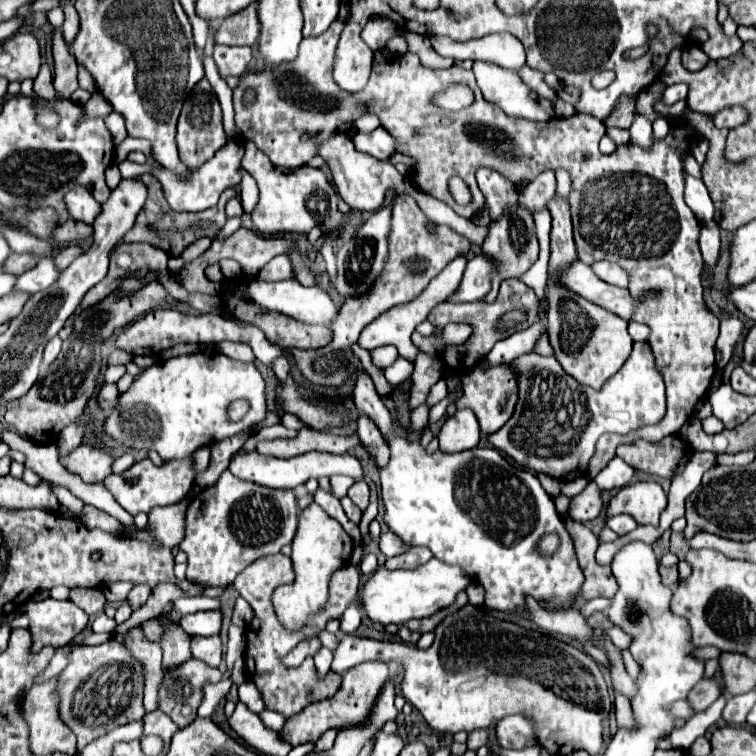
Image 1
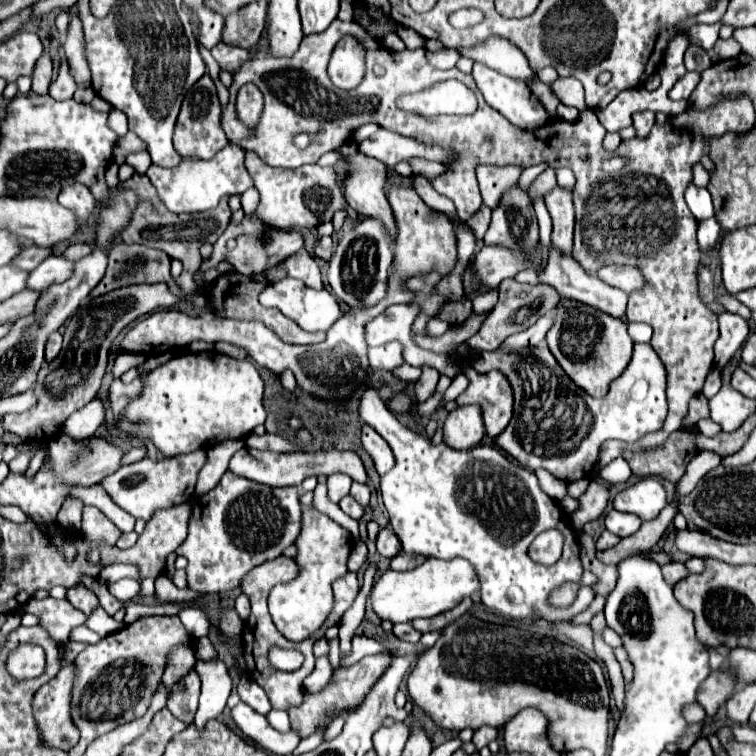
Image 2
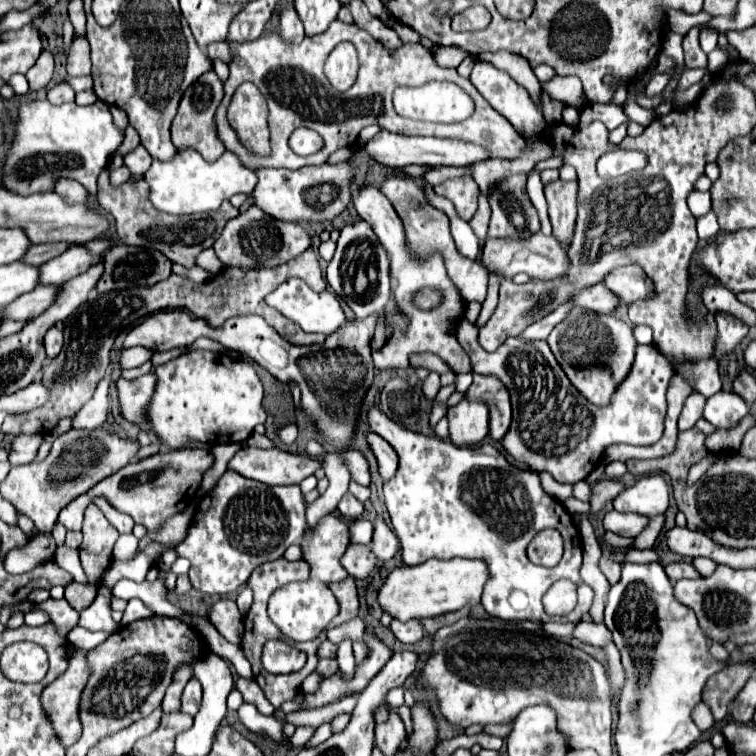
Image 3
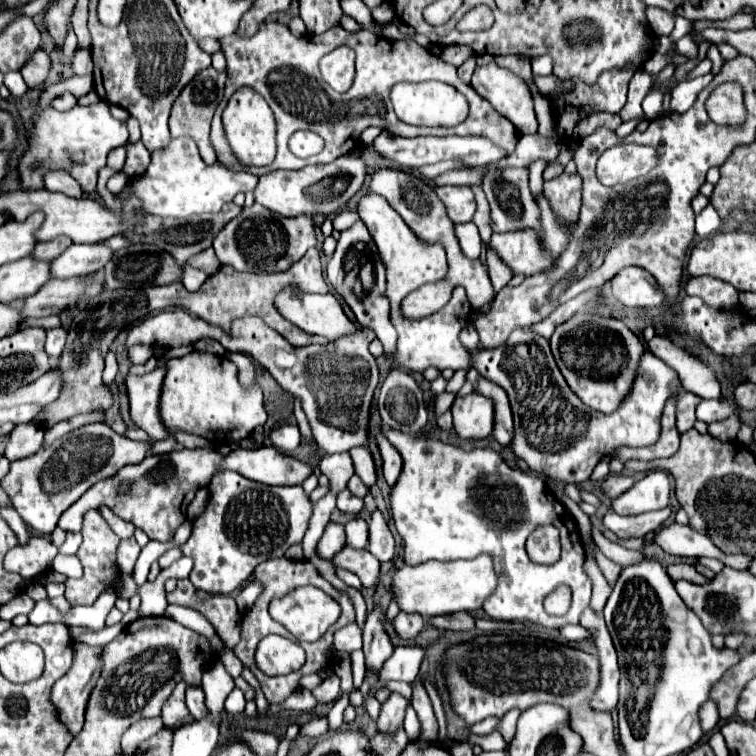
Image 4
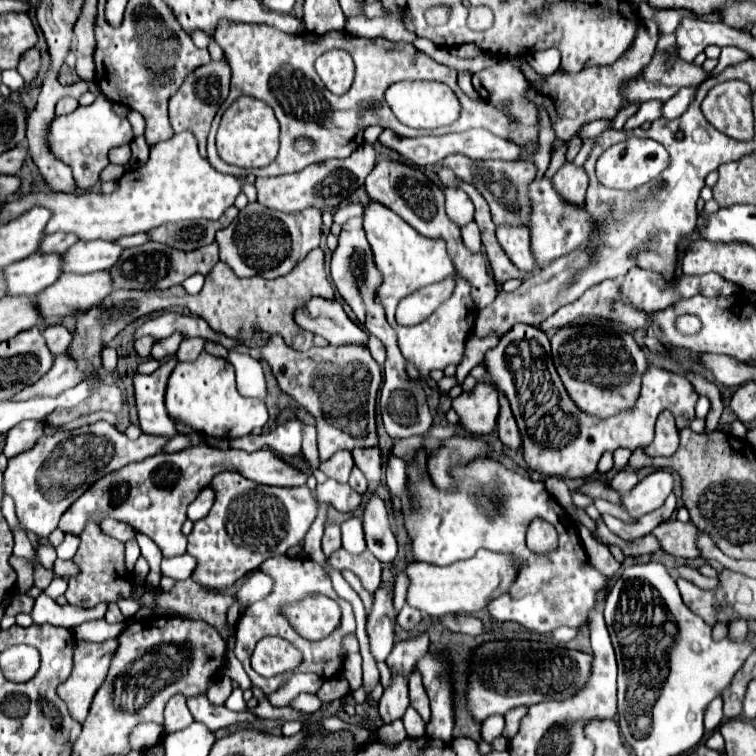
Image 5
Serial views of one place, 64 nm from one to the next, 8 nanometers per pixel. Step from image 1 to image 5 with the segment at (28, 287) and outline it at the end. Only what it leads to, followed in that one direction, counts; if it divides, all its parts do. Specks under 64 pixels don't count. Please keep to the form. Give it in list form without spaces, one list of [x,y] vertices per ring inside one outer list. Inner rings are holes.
[[[94,240],[94,242],[76,242],[68,252],[64,252],[64,272],[88,274],[98,270],[108,270],[120,258],[122,248],[114,242]]]

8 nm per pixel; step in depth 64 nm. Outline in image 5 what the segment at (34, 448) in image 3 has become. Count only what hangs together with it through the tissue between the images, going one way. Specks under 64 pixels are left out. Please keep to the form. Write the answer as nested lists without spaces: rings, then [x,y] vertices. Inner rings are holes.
[[[26,420],[16,424],[8,434],[6,434],[6,446],[4,446],[4,456],[12,458],[18,456],[20,452],[26,452],[28,448],[34,448],[36,438],[40,438],[44,432],[44,422],[36,420]]]

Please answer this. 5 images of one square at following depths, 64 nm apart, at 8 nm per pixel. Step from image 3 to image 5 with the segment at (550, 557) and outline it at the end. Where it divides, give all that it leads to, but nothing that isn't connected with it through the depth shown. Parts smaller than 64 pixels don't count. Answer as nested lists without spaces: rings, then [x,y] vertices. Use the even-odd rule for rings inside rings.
[[[534,520],[526,534],[526,544],[534,554],[548,554],[556,550],[556,540],[558,540],[558,534],[554,526],[544,520]]]

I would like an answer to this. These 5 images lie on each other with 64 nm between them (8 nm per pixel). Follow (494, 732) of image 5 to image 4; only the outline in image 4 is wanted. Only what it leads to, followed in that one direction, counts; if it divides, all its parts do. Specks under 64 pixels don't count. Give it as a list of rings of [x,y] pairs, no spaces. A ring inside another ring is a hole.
[[[486,718],[486,720],[470,726],[470,730],[472,730],[472,734],[484,736],[484,734],[490,734],[490,732],[496,728],[496,724],[498,724],[498,718]]]

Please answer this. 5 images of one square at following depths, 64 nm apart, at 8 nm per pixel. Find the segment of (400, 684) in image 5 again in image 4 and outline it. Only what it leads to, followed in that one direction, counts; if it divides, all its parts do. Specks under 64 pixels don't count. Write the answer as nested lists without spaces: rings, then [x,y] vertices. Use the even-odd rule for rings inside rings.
[[[394,692],[384,704],[382,704],[382,714],[376,722],[378,726],[378,732],[380,734],[386,734],[386,736],[394,736],[394,732],[402,726],[402,720],[404,720],[404,710],[406,710],[406,700],[402,694]]]

